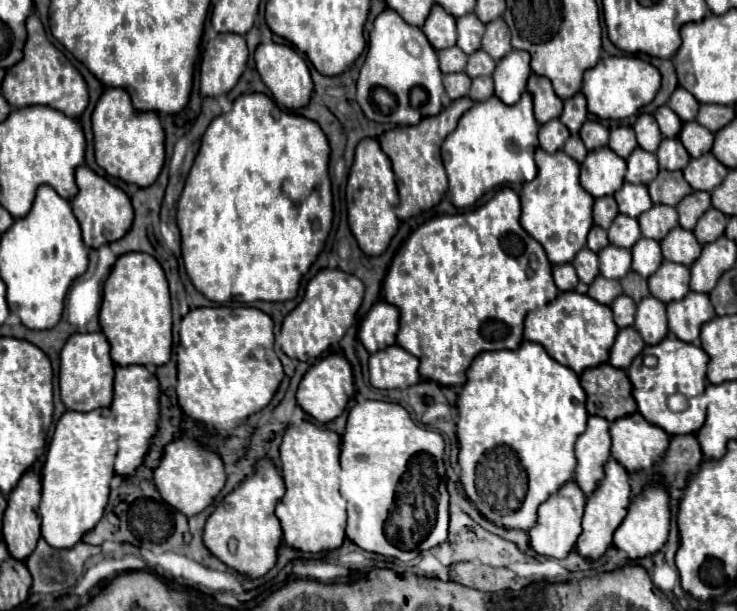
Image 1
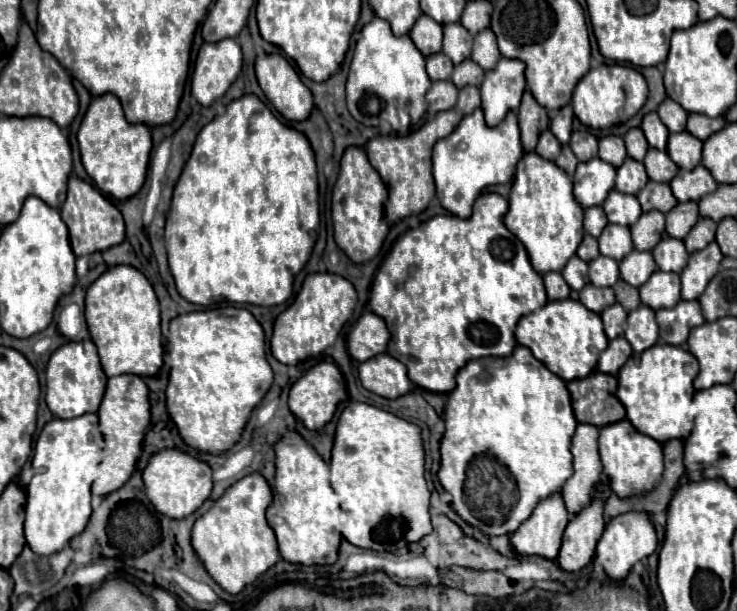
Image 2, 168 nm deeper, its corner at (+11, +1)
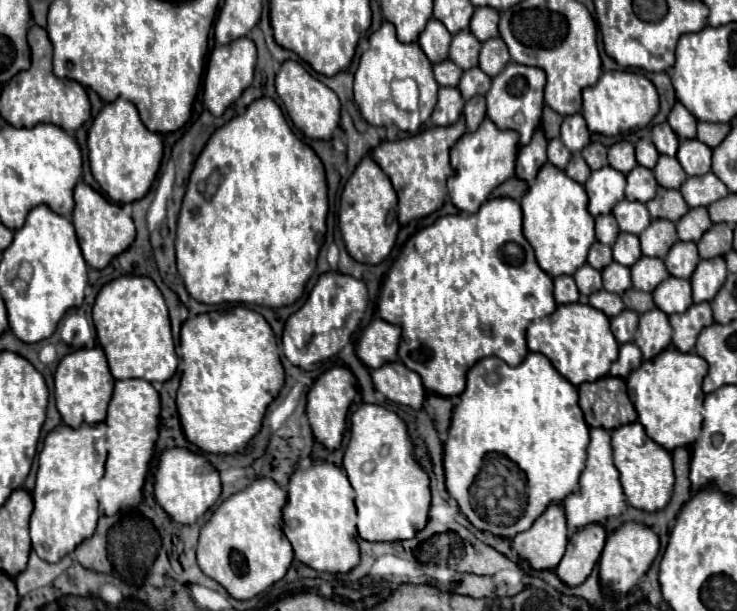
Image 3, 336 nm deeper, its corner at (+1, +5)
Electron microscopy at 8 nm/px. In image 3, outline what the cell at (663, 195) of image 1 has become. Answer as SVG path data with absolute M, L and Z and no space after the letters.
M659 187L659 193L651 201L647 201L647 209L653 219L661 217L661 219L677 221L689 211L689 205L685 203L683 195L677 189Z

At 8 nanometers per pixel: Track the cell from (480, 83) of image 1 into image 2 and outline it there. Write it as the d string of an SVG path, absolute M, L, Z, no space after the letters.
M463 87L459 91L459 99L457 99L457 107L463 115L469 115L473 113L477 107L481 105L481 97L479 97L479 89L477 87Z

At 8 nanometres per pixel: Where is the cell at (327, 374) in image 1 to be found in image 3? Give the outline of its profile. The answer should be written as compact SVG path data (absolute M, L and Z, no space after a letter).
M331 367L325 371L309 389L307 393L307 417L311 423L311 431L317 441L321 441L327 449L337 449L343 431L345 431L345 417L349 411L349 405L357 393L355 387L355 375L347 367Z

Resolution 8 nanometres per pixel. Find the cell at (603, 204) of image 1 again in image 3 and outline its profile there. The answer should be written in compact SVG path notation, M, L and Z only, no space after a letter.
M611 213L607 215L599 215L595 219L595 233L597 233L597 239L605 245L613 245L617 233L619 233L619 225L615 225L615 217Z

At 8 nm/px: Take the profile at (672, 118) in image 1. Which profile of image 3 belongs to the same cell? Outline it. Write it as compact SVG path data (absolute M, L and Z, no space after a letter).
M667 121L653 127L651 139L653 139L655 147L659 149L659 153L669 155L669 157L675 157L677 147L679 147L679 137L677 137L677 133L671 129L671 125L667 125Z

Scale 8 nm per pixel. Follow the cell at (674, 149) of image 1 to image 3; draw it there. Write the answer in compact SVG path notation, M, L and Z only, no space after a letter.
M659 155L653 173L657 183L667 189L679 189L681 183L687 179L687 173L683 173L683 167L679 165L677 157L667 157L667 155Z

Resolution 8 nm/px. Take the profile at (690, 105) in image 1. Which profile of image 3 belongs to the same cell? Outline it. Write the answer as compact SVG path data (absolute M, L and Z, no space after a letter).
M675 103L669 117L667 117L669 125L673 127L673 131L679 135L679 139L693 139L697 133L697 119L693 117L693 113L683 105L683 103Z

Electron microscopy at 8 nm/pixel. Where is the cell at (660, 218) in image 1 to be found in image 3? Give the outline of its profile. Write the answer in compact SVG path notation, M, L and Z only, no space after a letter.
M653 219L651 225L639 235L641 251L647 257L665 257L671 245L677 241L675 223L667 219Z

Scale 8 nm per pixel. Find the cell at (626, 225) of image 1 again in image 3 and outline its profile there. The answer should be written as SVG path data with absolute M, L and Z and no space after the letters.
M619 233L619 237L611 245L611 249L613 249L613 259L627 267L631 267L641 257L639 237L631 235L631 233Z

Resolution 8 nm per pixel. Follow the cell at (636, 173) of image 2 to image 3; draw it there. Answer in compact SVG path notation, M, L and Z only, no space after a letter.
M637 165L631 173L627 173L627 189L625 189L625 197L629 201L643 201L647 203L649 199L655 197L655 189L657 189L657 181L651 169Z

